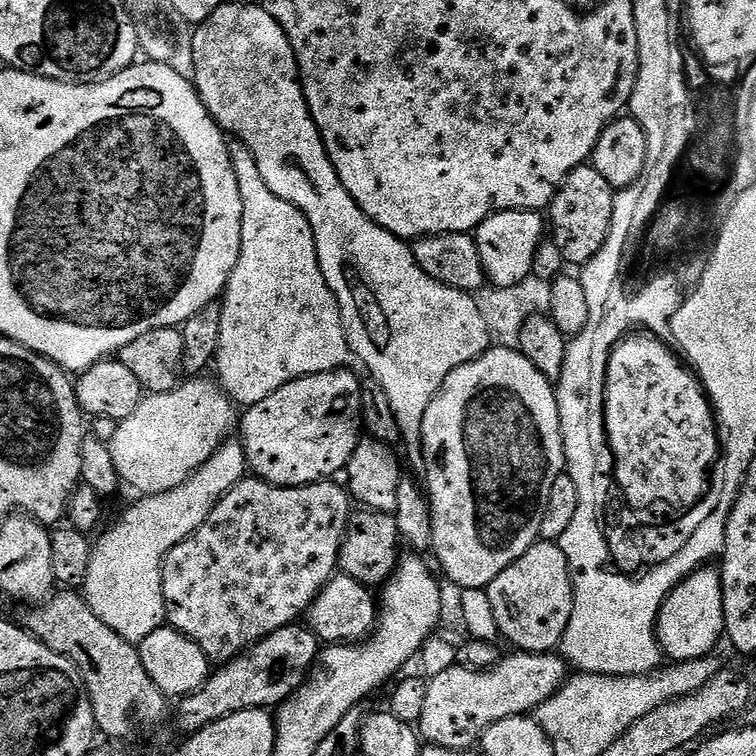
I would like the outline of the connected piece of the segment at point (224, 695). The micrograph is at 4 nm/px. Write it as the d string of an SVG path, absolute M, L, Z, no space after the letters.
M303 623L287 624L274 630L274 634L250 645L227 664L219 665L204 685L183 697L177 708L175 705L174 712L180 715L181 730L184 734L191 734L242 710L275 709L302 687L321 651L321 641Z

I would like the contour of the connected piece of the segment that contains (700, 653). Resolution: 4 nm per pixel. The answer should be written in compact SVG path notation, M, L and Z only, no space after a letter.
M712 566L699 568L675 587L668 597L663 597L656 618L656 638L663 655L672 662L711 657L716 643L725 635L724 591L719 571Z

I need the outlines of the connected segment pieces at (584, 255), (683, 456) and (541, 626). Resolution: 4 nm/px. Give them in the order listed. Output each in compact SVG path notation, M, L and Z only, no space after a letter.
M581 166L566 178L564 185L556 192L556 197L546 209L546 220L550 225L551 243L562 250L565 265L585 266L602 250L609 230L612 229L616 196L610 182L598 174L591 166Z
M632 334L620 340L616 344L612 353L610 353L609 364L607 366L607 376L605 381L605 397L604 397L604 421L610 424L610 432L612 432L612 440L614 440L614 448L618 452L618 464L620 464L620 480L628 492L628 498L632 500L632 504L636 507L657 507L660 506L678 506L679 504L689 504L692 500L699 496L700 485L703 484L703 472L707 468L708 461L713 458L714 441L713 424L709 419L709 411L705 407L708 401L707 393L703 389L703 385L699 379L674 356L675 351L660 338L650 334Z
M541 539L530 546L522 558L515 560L494 582L487 586L487 594L490 598L490 610L494 610L494 622L497 633L505 636L513 645L513 649L522 652L552 652L559 649L560 640L566 634L566 626L570 626L570 614L572 613L573 587L572 576L568 559L559 543Z

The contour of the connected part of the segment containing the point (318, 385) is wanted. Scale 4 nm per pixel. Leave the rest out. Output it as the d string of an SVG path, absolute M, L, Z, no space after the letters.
M337 370L320 372L317 376L303 376L301 380L295 380L274 390L270 398L262 398L262 402L258 402L243 413L238 424L238 432L241 432L239 435L246 450L249 469L259 479L283 488L301 488L335 477L335 472L343 473L347 469L348 460L362 439L360 411L362 380L348 371Z

